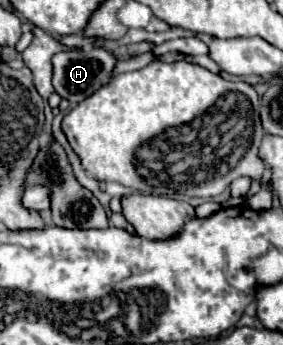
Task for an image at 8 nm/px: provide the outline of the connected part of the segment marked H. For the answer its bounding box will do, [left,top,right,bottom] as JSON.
[52,49,116,105]

